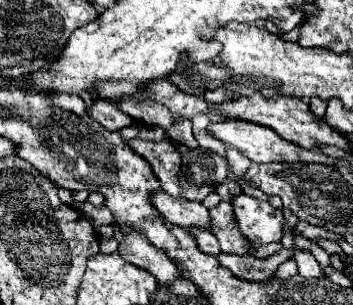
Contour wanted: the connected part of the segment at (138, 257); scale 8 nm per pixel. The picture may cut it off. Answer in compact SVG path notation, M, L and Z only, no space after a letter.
M138 231L124 233L124 239L118 245L118 253L120 257L124 257L124 261L140 269L146 269L166 285L170 285L176 277L180 277L176 265L166 257L166 253L148 243L148 239Z

